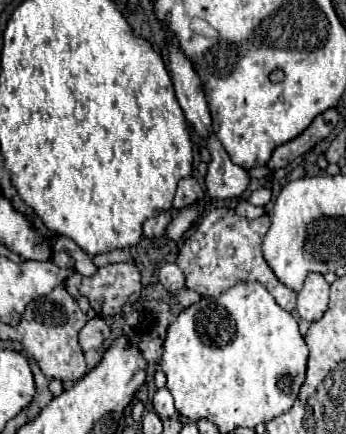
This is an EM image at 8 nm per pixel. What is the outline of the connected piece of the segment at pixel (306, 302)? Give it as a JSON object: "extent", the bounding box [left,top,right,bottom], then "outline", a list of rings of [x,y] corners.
{"extent":[297,273,329,321],"outline":[[[309,273],[303,289],[297,295],[297,313],[303,321],[317,321],[327,311],[329,303],[329,283],[321,273]]]}

